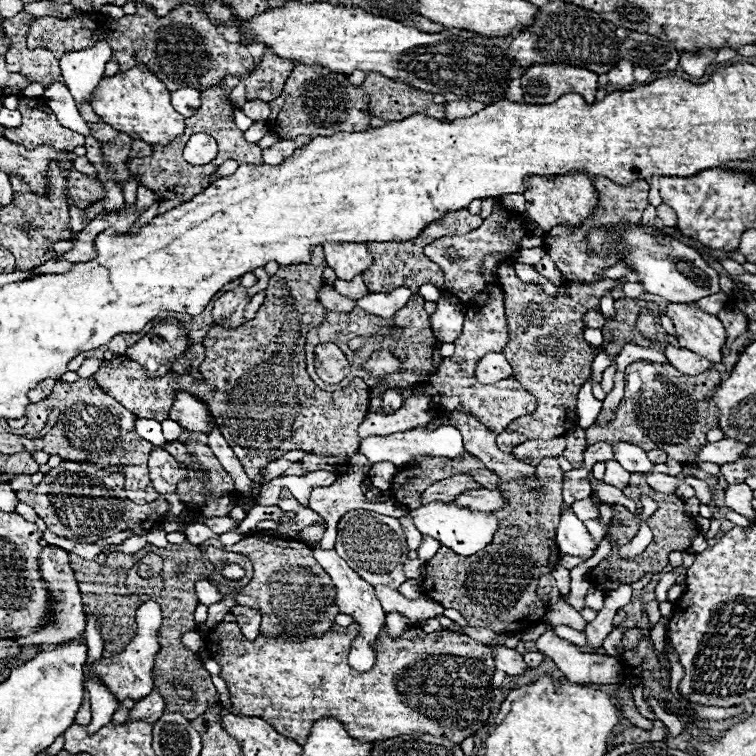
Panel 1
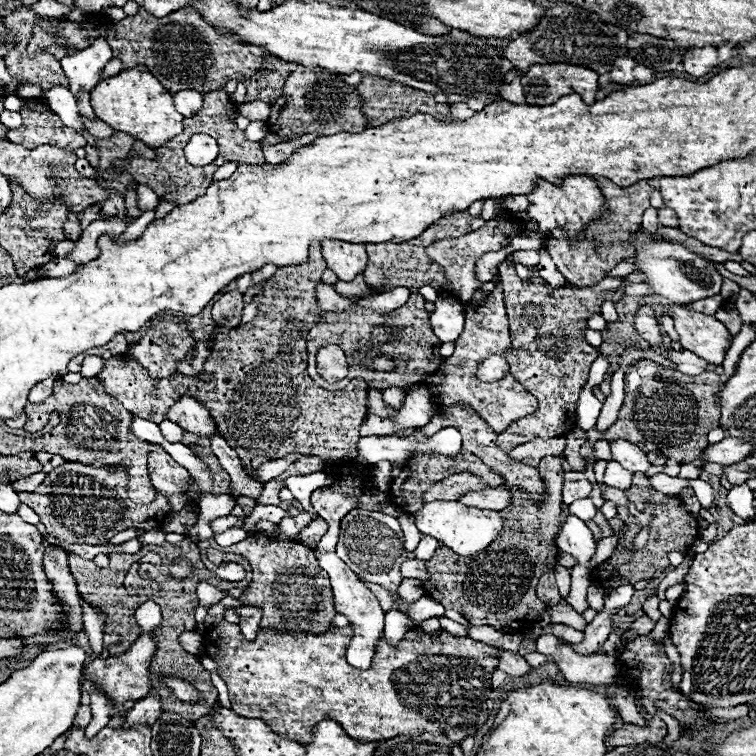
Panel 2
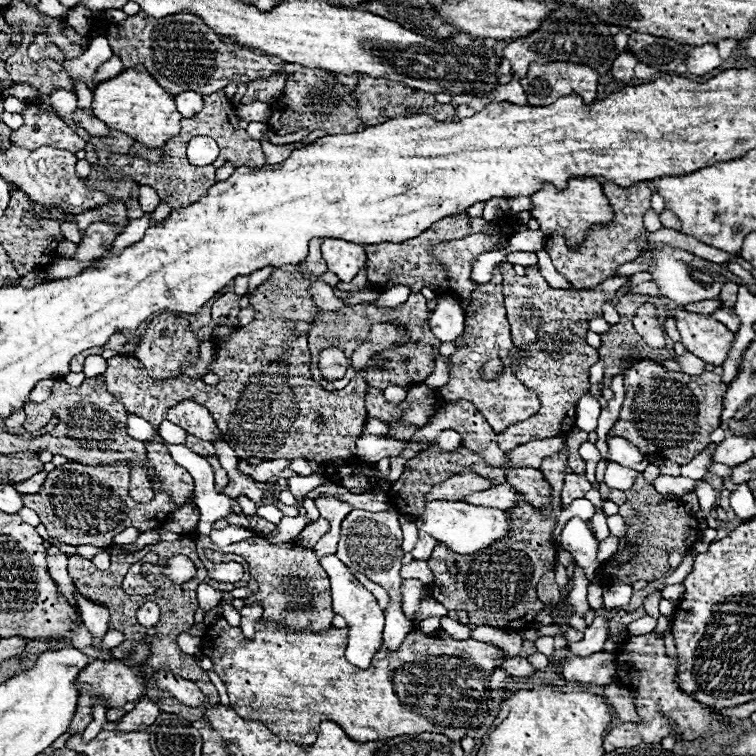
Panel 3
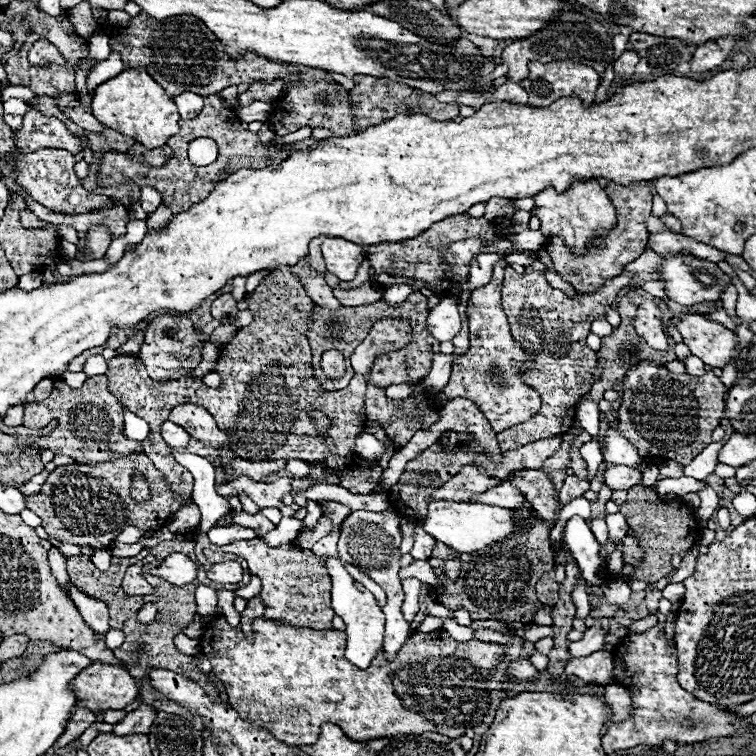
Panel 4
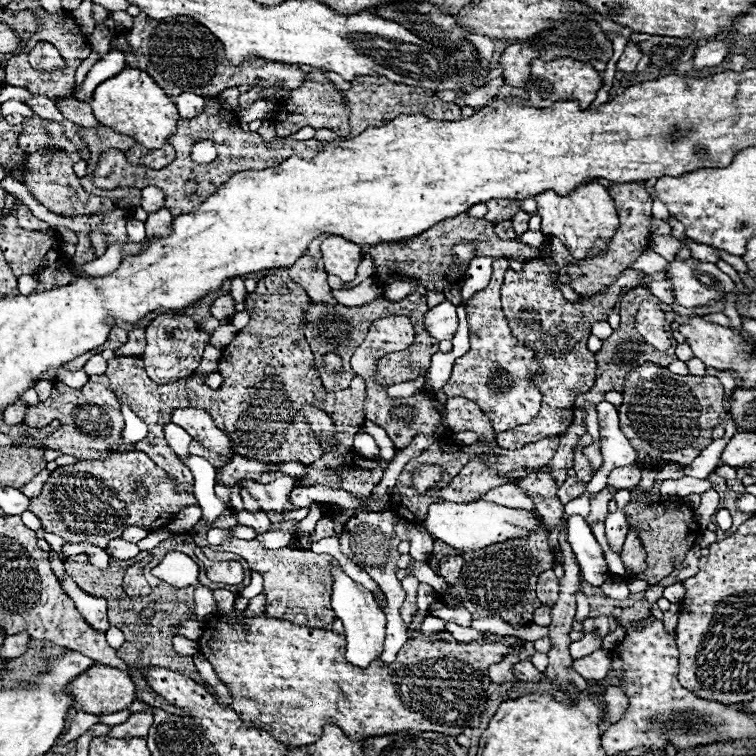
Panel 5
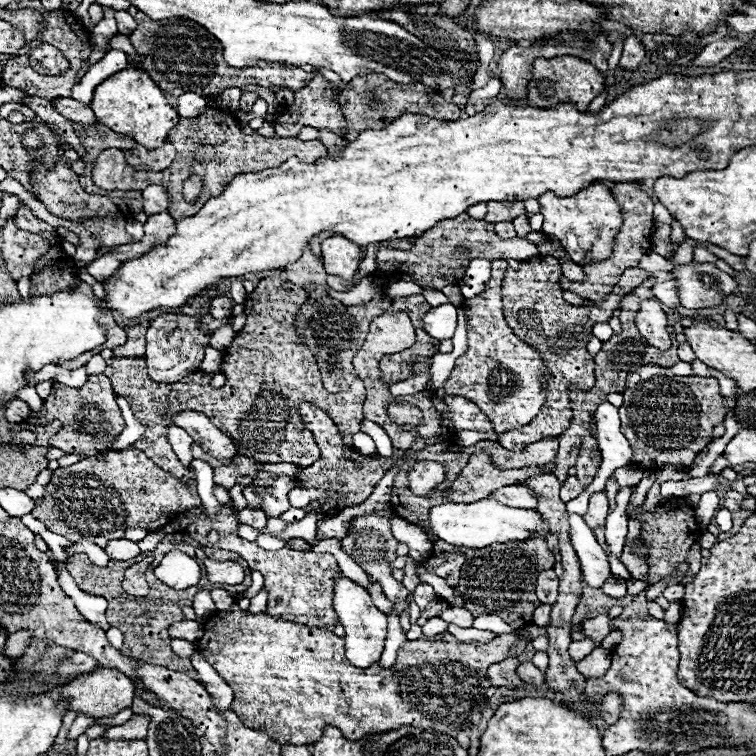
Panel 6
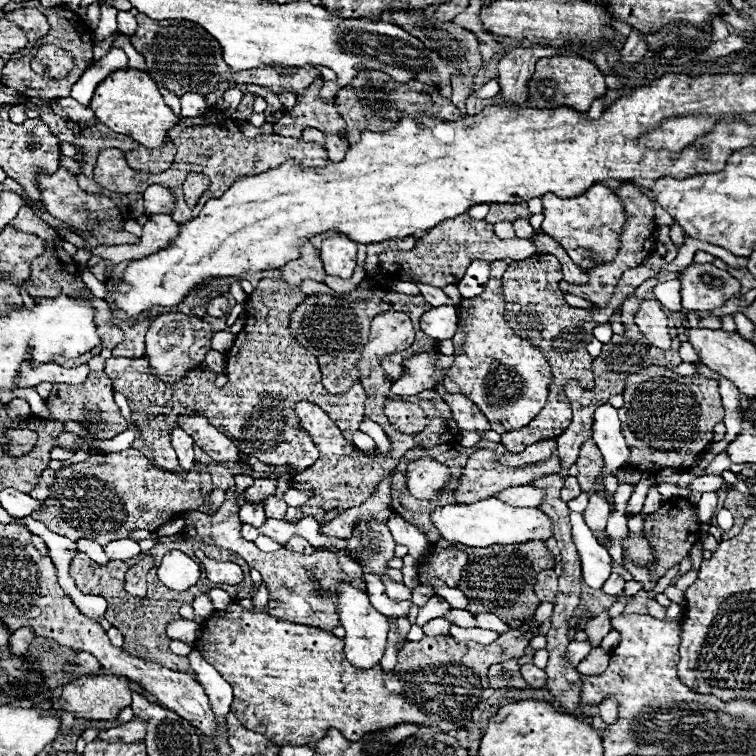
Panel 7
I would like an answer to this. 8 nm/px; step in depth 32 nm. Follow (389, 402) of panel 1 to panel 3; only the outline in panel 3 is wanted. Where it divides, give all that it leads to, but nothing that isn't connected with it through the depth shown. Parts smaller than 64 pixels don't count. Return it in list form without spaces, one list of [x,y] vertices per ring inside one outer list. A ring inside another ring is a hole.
[[[388,386],[388,388],[384,390],[384,398],[386,398],[386,402],[392,402],[392,404],[400,404],[400,402],[404,402],[406,394],[408,394],[408,388],[402,388],[402,386]]]

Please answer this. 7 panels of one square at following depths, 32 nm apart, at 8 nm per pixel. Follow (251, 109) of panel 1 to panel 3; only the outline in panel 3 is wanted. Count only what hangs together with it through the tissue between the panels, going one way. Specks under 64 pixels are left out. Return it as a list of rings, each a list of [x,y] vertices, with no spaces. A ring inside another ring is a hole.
[[[252,102],[252,104],[240,104],[238,106],[238,116],[248,120],[248,122],[268,122],[270,118],[270,104],[266,102]]]

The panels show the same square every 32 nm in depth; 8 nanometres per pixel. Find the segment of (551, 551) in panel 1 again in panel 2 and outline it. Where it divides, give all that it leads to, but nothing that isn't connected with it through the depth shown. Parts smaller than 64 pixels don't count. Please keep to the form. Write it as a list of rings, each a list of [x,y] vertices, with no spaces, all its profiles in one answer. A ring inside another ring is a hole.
[[[562,456],[542,458],[538,472],[546,486],[546,498],[542,502],[530,500],[530,494],[518,486],[502,484],[512,492],[512,506],[506,506],[500,514],[506,522],[506,530],[486,548],[474,556],[458,556],[450,548],[440,546],[436,554],[426,562],[428,580],[424,582],[424,594],[440,602],[444,608],[454,608],[464,614],[470,626],[492,626],[502,632],[526,632],[532,628],[546,604],[536,596],[538,578],[552,572],[558,558],[558,546],[554,542],[560,514],[562,514]]]

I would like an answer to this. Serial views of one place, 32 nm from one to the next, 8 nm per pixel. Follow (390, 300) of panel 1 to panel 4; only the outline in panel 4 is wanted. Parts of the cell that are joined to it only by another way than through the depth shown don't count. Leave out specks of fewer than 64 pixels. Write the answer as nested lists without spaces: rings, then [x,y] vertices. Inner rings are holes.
[[[396,284],[396,286],[390,286],[382,292],[382,302],[386,302],[388,306],[396,306],[396,304],[402,304],[406,300],[406,296],[412,294],[412,288],[408,284]]]

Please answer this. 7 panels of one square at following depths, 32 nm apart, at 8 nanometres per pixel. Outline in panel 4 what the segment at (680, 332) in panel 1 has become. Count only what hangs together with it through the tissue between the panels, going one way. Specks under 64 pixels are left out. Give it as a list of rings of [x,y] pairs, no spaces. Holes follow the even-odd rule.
[[[678,314],[678,318],[680,318],[680,322],[676,324],[676,328],[678,328],[678,332],[682,334],[682,342],[690,348],[690,352],[694,354],[694,356],[698,356],[704,364],[708,364],[708,366],[712,366],[712,368],[724,368],[730,360],[732,360],[732,354],[734,354],[734,346],[736,346],[736,342],[738,342],[738,336],[732,332],[732,330],[728,330],[728,328],[724,328],[722,324],[718,324],[718,322],[712,322],[712,320],[708,320],[704,314]]]

